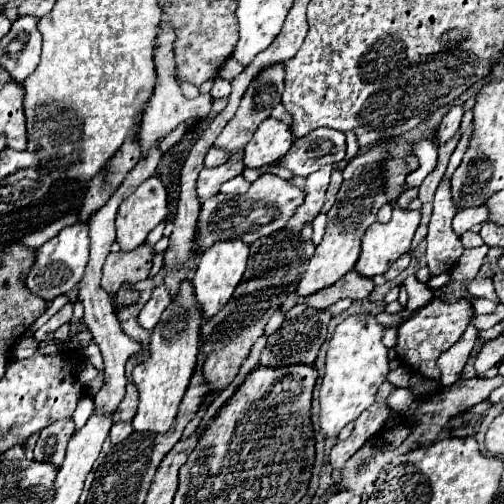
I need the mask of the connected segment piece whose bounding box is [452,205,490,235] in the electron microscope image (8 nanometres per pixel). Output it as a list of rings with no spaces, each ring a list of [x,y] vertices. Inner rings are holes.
[[[482,205],[482,207],[474,207],[474,209],[466,209],[466,211],[456,213],[452,227],[454,227],[456,235],[462,235],[462,233],[470,231],[472,227],[486,223],[488,219],[490,219],[490,211]]]

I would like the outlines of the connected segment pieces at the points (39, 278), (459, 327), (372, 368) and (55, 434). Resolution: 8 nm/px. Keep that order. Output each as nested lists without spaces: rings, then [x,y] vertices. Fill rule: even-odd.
[[[74,223],[70,227],[64,227],[54,239],[46,241],[36,251],[36,261],[32,265],[32,271],[28,275],[26,287],[46,301],[52,301],[54,297],[68,293],[72,287],[78,285],[80,277],[84,275],[84,267],[88,263],[88,251],[90,251],[90,239],[88,239],[88,225],[86,223]]]
[[[440,299],[430,301],[426,307],[416,311],[408,321],[404,321],[398,327],[398,343],[396,343],[398,357],[402,359],[402,363],[410,365],[412,371],[424,373],[424,377],[438,379],[440,377],[440,369],[436,363],[438,357],[444,353],[444,349],[450,349],[462,337],[472,315],[474,309],[468,299],[460,299],[456,303],[444,303]]]
[[[370,313],[352,315],[336,327],[326,353],[326,375],[320,391],[320,427],[326,437],[336,437],[344,425],[374,403],[378,387],[390,373],[388,347],[382,343],[384,331],[386,327]]]
[[[60,419],[48,425],[44,431],[40,431],[38,443],[34,447],[34,459],[40,463],[62,465],[64,455],[66,455],[66,445],[72,433],[74,433],[72,419]]]

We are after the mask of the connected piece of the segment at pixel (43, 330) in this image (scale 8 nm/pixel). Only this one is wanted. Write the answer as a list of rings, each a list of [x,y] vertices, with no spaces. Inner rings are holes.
[[[68,303],[68,305],[64,305],[46,325],[42,325],[36,333],[34,333],[34,339],[36,339],[36,343],[42,343],[44,339],[46,339],[46,335],[48,333],[54,333],[60,325],[64,325],[64,323],[68,323],[70,321],[70,317],[72,317],[72,303]]]

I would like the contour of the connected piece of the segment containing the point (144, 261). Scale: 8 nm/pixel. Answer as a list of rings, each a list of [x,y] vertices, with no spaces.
[[[140,245],[134,251],[118,251],[106,257],[102,269],[102,289],[114,295],[124,285],[134,285],[150,275],[154,251],[150,245]]]

